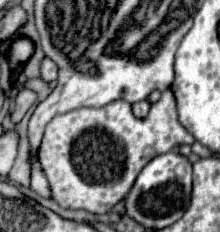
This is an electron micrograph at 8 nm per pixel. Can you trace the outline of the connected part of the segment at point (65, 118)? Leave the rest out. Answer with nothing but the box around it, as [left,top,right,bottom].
[37,90,193,214]

